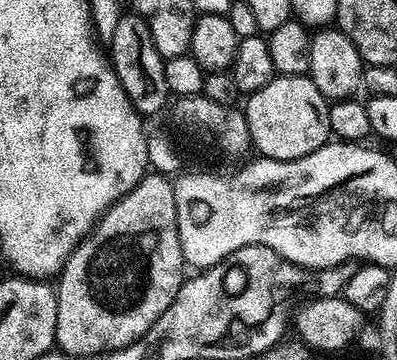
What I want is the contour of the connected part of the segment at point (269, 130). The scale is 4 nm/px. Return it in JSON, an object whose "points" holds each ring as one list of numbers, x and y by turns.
{"points":[[275,76,256,93,245,99,244,113,253,149,263,158,296,160,316,152,331,141,328,100,308,76,287,78]]}

